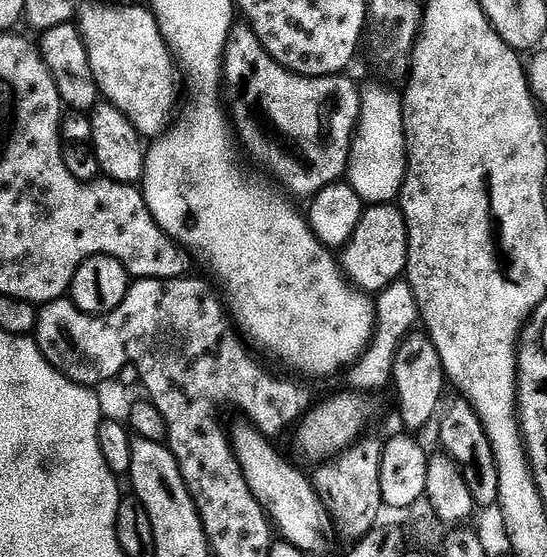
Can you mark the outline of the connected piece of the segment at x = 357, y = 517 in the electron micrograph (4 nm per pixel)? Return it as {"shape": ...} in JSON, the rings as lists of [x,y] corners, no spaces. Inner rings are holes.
{"shape":[[[360,439],[355,444],[327,463],[321,464],[316,474],[311,474],[310,480],[316,486],[316,494],[331,518],[331,524],[340,533],[345,533],[351,539],[365,537],[381,520],[380,509],[385,508],[382,499],[382,471],[381,442]]]}

